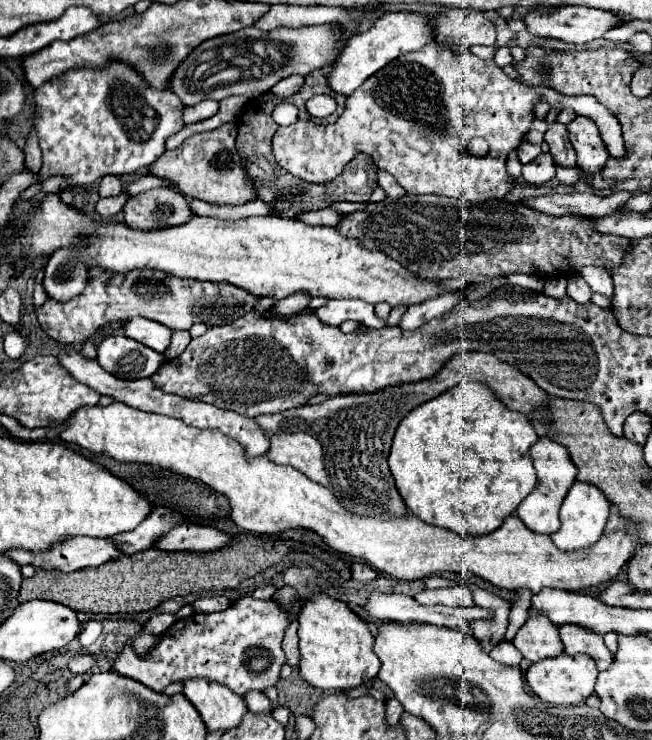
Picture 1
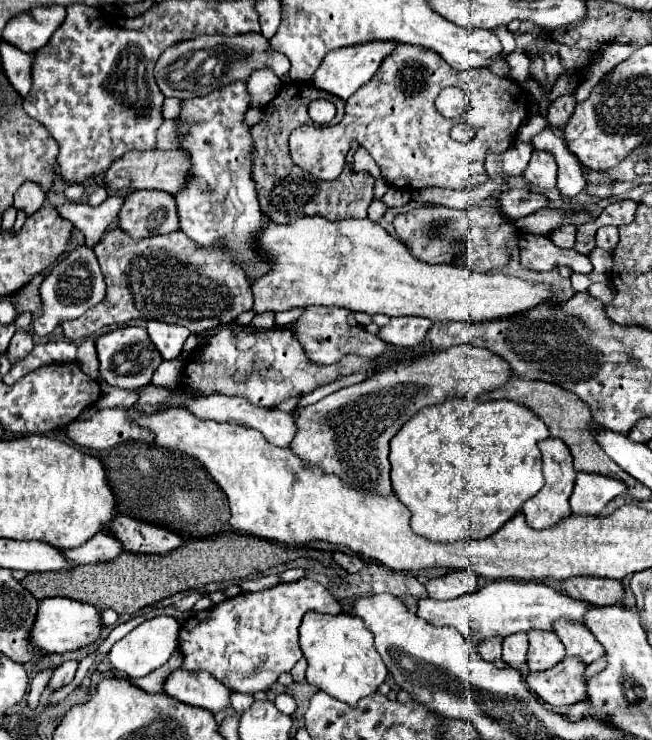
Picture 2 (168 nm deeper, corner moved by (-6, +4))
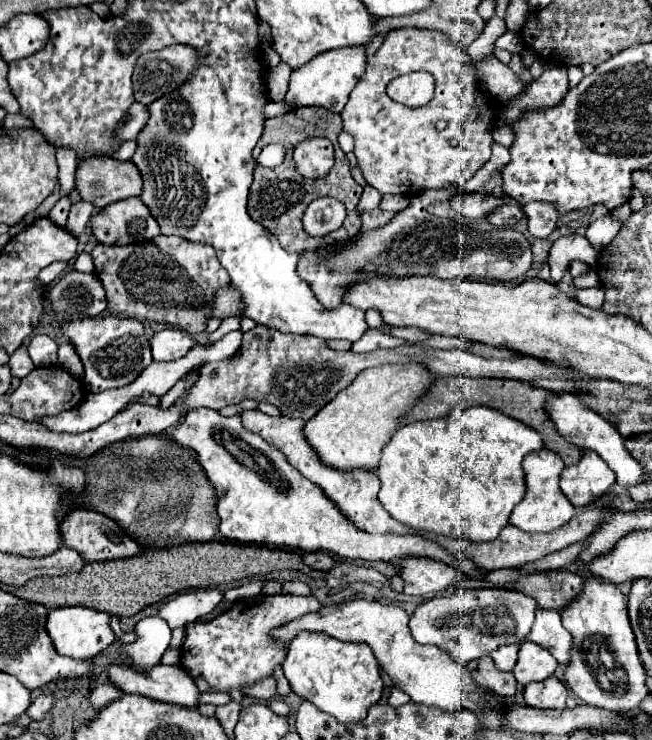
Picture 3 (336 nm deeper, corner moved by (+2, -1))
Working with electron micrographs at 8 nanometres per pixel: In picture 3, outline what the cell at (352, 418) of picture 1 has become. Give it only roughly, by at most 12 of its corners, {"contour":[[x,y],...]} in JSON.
{"contour":[[415,363],[365,369],[311,421],[325,465],[375,471],[431,387]]}

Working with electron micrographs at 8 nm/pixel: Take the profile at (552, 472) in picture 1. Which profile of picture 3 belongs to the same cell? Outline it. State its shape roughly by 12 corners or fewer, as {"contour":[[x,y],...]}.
{"contour":[[545,449],[523,459],[525,497],[511,525],[549,533],[575,507],[559,489],[563,461]]}

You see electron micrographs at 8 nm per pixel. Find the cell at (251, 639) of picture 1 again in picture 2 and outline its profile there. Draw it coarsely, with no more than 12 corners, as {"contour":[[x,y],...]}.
{"contour":[[309,578],[241,592],[179,630],[181,668],[269,690],[303,656],[299,624],[339,614]]}

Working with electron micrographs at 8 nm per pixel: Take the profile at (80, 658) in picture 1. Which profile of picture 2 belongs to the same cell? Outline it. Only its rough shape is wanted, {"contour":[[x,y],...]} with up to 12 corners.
{"contour":[[77,660],[61,664],[49,682],[51,688],[61,688],[73,682]]}

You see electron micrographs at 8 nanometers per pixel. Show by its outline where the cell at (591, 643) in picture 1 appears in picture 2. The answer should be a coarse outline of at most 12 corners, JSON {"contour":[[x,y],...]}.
{"contour":[[561,618],[553,632],[567,656],[585,664],[605,656],[585,624]]}

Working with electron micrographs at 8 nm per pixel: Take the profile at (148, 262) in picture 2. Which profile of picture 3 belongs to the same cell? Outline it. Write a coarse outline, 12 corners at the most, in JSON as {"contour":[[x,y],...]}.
{"contour":[[159,235],[91,255],[111,315],[205,331],[229,275]]}

